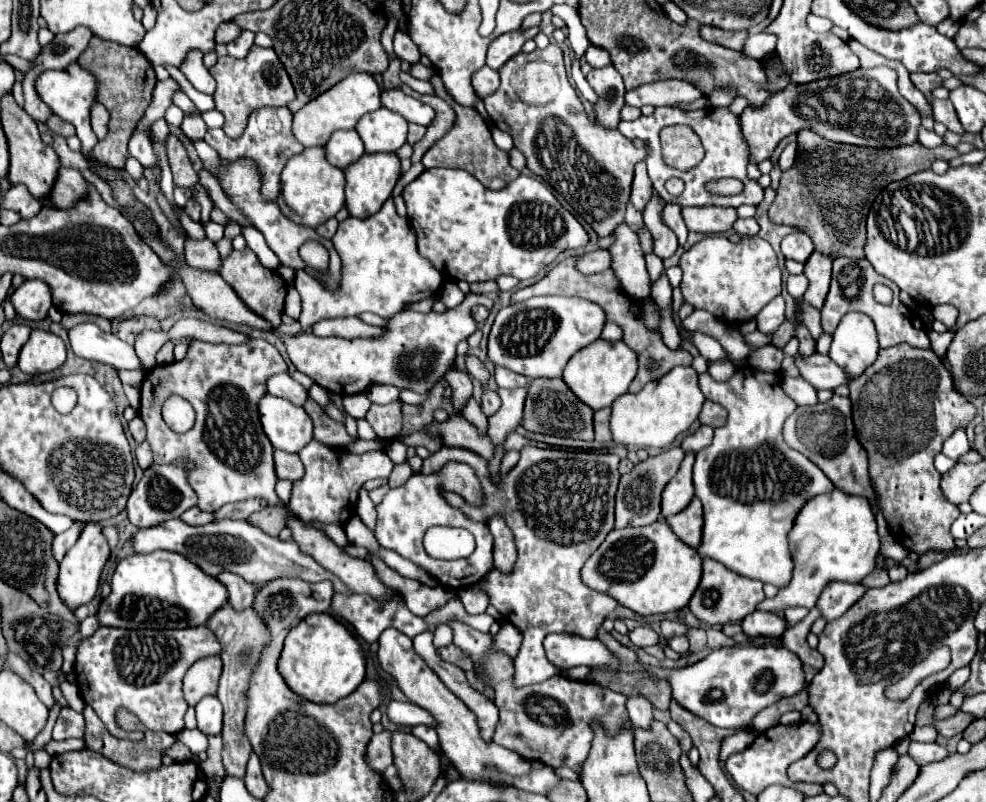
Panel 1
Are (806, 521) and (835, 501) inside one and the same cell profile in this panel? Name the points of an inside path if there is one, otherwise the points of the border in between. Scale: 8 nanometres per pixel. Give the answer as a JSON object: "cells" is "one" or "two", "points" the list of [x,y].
{"cells":"one","points":[[821,511]]}

